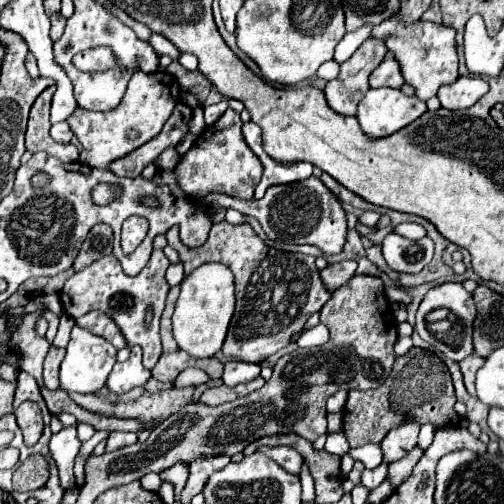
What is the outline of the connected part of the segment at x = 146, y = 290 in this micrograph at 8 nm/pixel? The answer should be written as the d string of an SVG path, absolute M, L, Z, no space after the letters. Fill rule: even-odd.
M162 249L152 251L148 265L136 277L128 277L120 269L120 263L116 261L114 255L106 255L106 257L98 259L96 263L92 263L90 267L74 273L64 283L64 287L60 291L60 301L64 305L64 311L74 319L80 317L80 315L86 315L88 311L94 311L94 309L106 313L120 327L128 347L140 345L144 349L144 357L142 357L144 367L152 369L162 355L162 344L158 329L160 329L160 318L164 310L166 293L170 289L170 285L164 277L166 269L168 269L168 259L166 259ZM148 305L154 307L154 319L152 319L150 327L144 325L144 311L148 309Z

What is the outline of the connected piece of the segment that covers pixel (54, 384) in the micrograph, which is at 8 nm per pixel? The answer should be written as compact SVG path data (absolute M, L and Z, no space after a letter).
M50 347L46 359L44 359L44 385L48 389L58 389L60 383L58 383L58 367L64 359L64 349L62 347Z

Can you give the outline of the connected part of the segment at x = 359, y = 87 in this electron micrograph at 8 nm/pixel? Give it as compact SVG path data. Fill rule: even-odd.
M366 39L356 53L340 65L340 75L326 83L324 95L328 105L340 115L356 115L356 105L370 89L368 77L386 55L384 41Z

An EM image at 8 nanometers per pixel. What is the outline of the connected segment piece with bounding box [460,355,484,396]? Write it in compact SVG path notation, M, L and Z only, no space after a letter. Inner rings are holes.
M468 355L466 359L460 361L460 369L462 369L462 375L464 375L464 385L468 393L472 396L476 396L476 371L478 371L482 365L484 365L484 359L480 359L478 355Z

